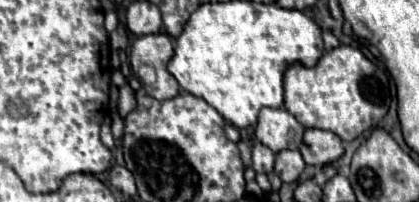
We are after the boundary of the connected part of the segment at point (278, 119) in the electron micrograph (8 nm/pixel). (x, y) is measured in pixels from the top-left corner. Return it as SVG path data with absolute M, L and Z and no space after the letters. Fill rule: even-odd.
M283 106L281 108L263 108L259 112L255 136L267 148L271 148L273 152L279 152L285 148L297 148L301 144L303 126ZM289 132L295 132L295 136L291 138Z

